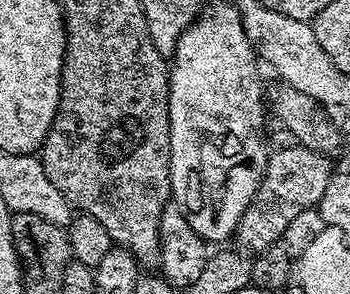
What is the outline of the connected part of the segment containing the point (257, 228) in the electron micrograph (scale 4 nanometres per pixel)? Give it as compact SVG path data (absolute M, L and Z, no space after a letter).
M299 145L291 146L269 152L264 177L244 217L238 223L237 246L247 252L257 253L279 242L290 222L299 213L317 208L320 197L324 197L324 189L328 189L328 181L332 174L329 163L331 160L325 154L314 152L312 149Z

